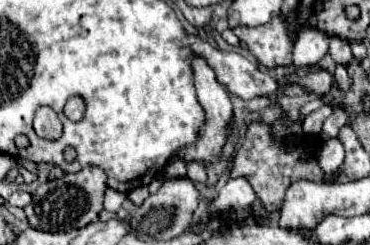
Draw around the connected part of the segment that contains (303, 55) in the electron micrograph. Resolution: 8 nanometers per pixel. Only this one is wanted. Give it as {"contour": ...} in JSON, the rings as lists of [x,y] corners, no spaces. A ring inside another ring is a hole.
{"contour":[[[305,27],[293,49],[293,67],[313,67],[329,51],[329,37],[317,29]]]}

